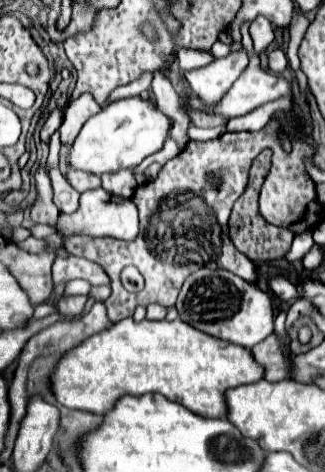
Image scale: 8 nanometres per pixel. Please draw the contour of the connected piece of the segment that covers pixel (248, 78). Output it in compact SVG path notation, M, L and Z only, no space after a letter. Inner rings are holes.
M249 55L249 57L251 59L249 59L247 69L233 83L233 87L229 89L229 93L225 95L221 105L217 105L213 109L203 107L195 95L187 97L185 105L191 105L191 107L203 109L203 111L221 113L221 115L231 119L231 117L245 115L245 113L257 109L259 105L265 105L265 103L275 101L279 97L293 97L293 85L291 85L289 79L263 71L259 67L259 57L257 55L255 57Z

